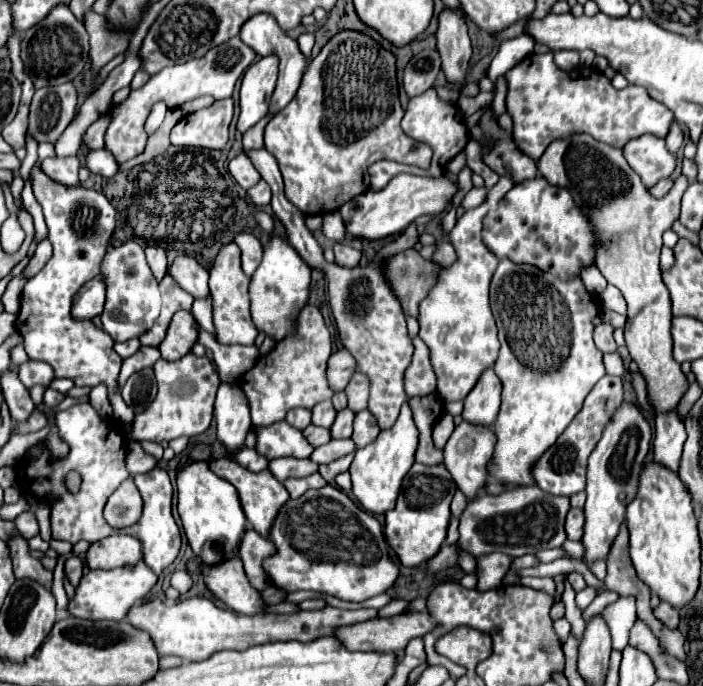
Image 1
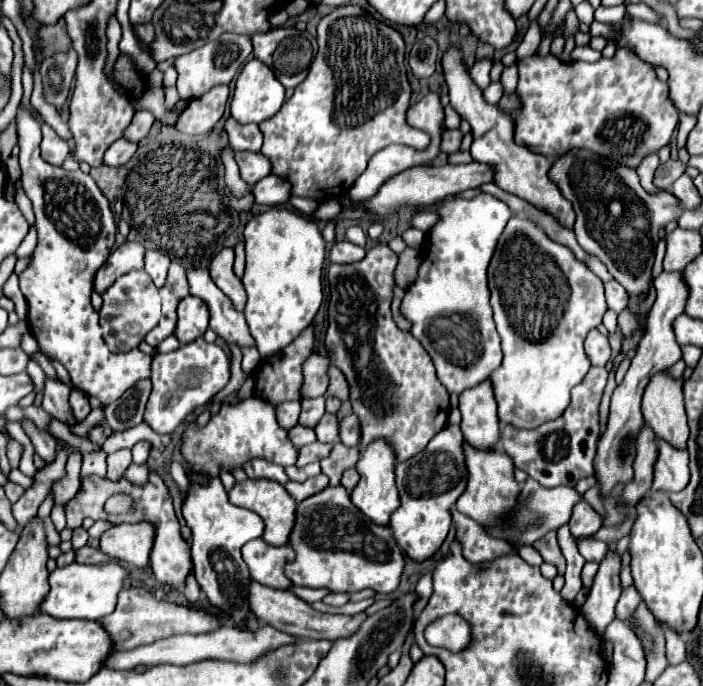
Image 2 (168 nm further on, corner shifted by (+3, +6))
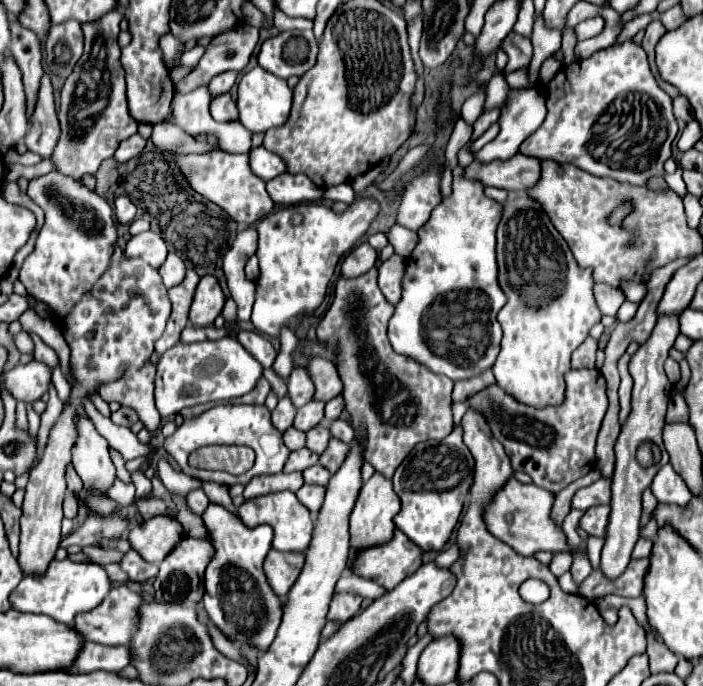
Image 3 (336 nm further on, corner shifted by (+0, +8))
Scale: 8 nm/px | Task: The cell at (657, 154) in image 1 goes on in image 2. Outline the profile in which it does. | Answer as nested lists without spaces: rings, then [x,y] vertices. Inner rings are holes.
[[[651,154],[651,156],[647,156],[647,158],[641,162],[641,166],[637,168],[641,186],[643,186],[649,194],[657,194],[657,192],[659,192],[659,188],[653,186],[653,174],[655,174],[655,168],[657,168],[657,166],[659,166],[659,158],[657,158],[657,154]]]

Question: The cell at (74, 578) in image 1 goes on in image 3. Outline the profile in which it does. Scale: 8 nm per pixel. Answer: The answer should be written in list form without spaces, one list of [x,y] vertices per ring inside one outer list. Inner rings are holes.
[[[128,550],[122,556],[120,566],[128,574],[128,578],[134,580],[134,582],[146,582],[146,580],[150,580],[150,578],[154,578],[158,574],[158,566],[156,564],[146,564],[138,556],[138,552],[134,552],[134,550]]]

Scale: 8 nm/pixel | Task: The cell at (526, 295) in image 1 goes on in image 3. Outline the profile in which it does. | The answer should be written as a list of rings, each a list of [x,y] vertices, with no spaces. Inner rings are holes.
[[[510,196],[496,234],[498,282],[508,298],[498,312],[504,338],[492,368],[496,384],[520,404],[532,408],[560,406],[566,400],[564,374],[572,370],[570,356],[602,318],[594,300],[592,270],[578,266],[566,240],[528,196]]]

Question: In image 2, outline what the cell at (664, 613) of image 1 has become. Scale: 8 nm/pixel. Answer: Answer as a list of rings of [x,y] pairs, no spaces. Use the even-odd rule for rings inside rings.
[[[659,624],[659,626],[663,628],[665,638],[667,638],[667,660],[669,660],[669,664],[679,664],[679,662],[683,662],[683,660],[687,658],[687,650],[685,650],[683,638],[681,638],[677,632],[669,630],[665,624]]]

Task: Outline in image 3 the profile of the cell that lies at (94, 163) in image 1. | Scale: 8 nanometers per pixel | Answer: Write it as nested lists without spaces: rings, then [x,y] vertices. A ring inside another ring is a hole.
[[[134,134],[126,140],[122,140],[116,154],[114,154],[114,160],[116,162],[128,162],[130,158],[134,158],[136,154],[140,154],[144,150],[144,144],[146,144],[146,140],[140,134]]]

